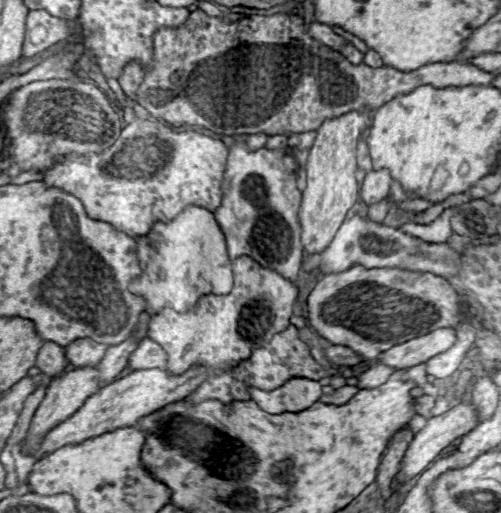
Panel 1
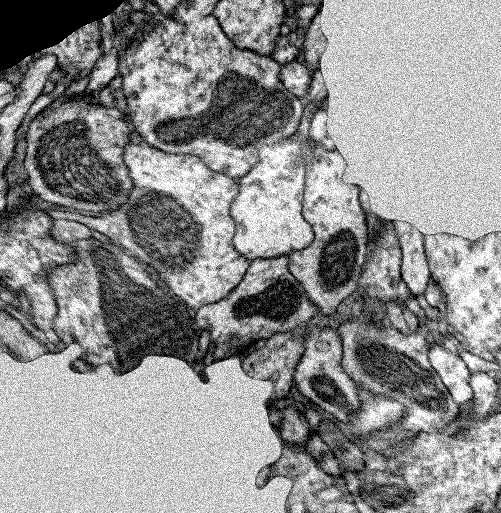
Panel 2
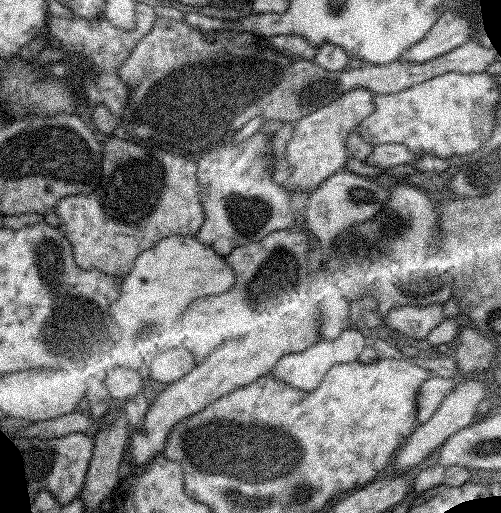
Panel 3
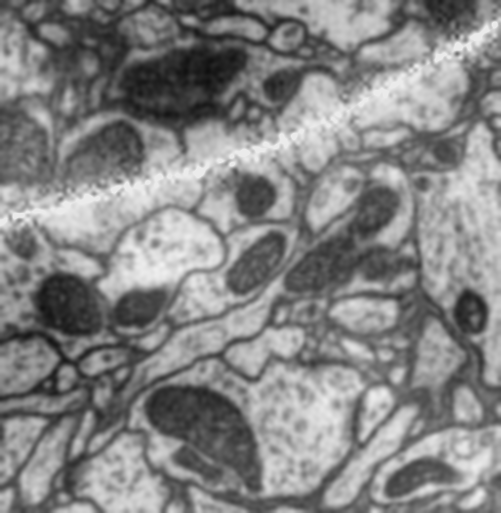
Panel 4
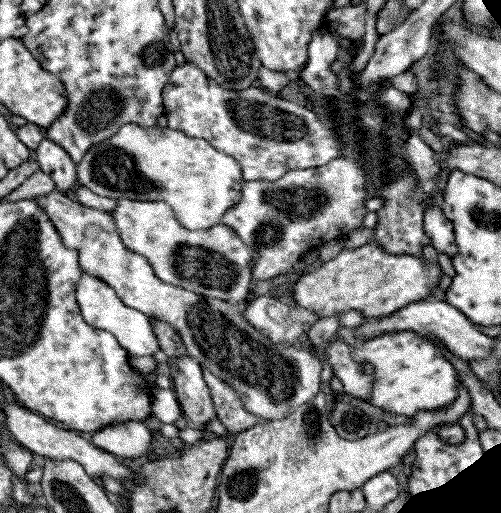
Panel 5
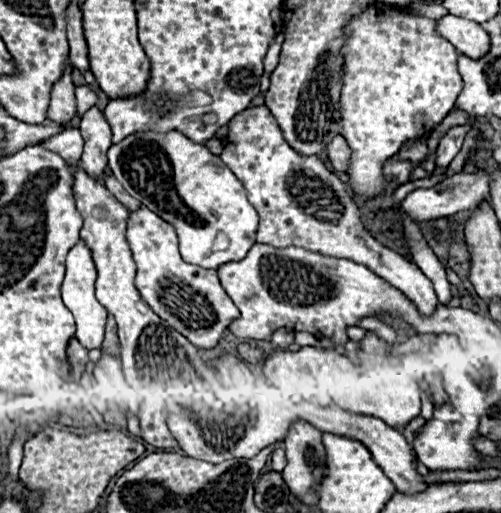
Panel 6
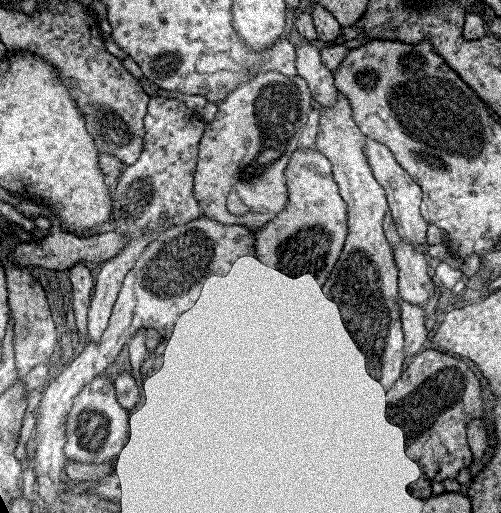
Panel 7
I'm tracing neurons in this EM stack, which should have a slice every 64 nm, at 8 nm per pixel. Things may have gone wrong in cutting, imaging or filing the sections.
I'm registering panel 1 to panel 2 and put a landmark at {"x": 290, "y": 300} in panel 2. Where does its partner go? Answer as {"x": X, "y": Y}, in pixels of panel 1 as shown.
{"x": 276, "y": 244}

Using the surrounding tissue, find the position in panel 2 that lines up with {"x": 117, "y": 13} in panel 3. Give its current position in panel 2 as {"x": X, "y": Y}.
{"x": 19, "y": 295}

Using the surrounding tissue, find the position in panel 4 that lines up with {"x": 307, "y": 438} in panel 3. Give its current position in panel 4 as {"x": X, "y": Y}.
{"x": 254, "y": 429}

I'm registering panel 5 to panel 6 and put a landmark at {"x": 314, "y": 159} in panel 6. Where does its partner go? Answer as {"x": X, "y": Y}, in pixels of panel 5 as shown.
{"x": 249, "y": 94}

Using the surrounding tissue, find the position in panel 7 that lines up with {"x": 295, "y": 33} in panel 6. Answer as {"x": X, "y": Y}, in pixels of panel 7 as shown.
{"x": 94, "y": 53}

